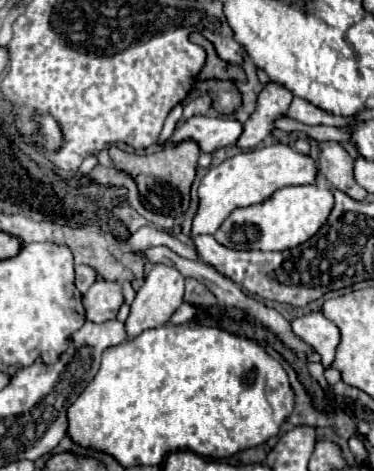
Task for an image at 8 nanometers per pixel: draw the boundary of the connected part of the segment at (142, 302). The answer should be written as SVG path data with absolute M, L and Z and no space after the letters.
M155 265L149 275L145 277L143 287L137 291L135 301L131 303L131 313L125 321L125 329L127 329L127 337L133 339L137 337L141 331L149 329L149 327L161 327L169 321L169 317L175 313L175 309L183 303L183 291L185 291L185 277L177 271L171 269L167 265Z

